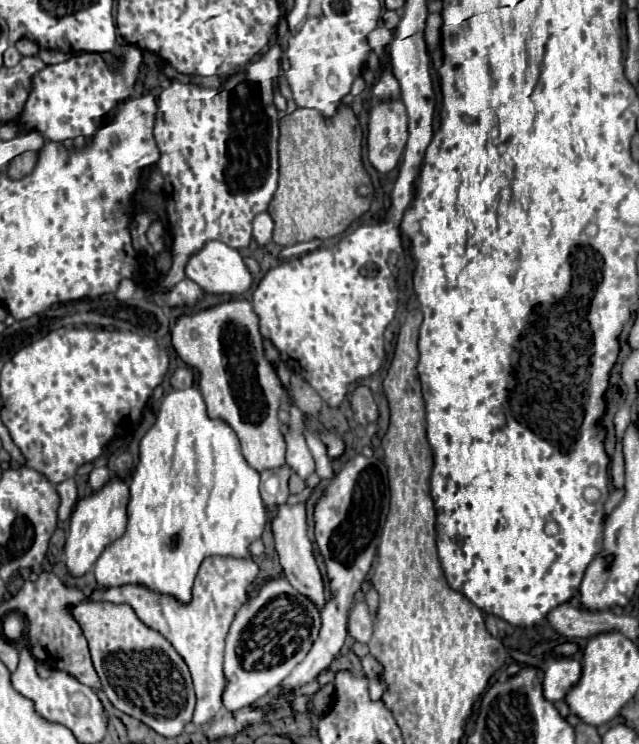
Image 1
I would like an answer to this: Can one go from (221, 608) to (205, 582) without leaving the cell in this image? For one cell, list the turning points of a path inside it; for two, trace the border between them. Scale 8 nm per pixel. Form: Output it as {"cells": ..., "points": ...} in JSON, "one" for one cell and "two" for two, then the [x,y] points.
{"cells":"one","points":[[210,577]]}

